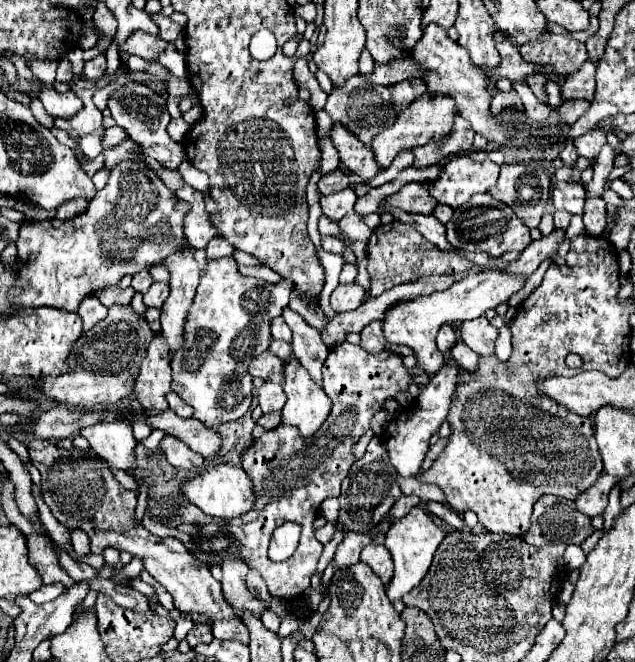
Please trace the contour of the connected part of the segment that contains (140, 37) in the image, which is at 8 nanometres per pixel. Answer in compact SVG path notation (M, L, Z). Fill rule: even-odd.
M134 31L120 49L128 51L128 53L134 53L134 55L140 55L146 63L158 63L158 57L166 51L168 45L170 43L164 41L158 35L150 35L150 33L144 33L144 31Z

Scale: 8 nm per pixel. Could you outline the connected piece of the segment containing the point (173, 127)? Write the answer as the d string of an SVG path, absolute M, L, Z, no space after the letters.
M180 118L177 120L171 120L167 127L167 131L173 140L181 142L184 138L184 135L189 131L190 127L191 125Z

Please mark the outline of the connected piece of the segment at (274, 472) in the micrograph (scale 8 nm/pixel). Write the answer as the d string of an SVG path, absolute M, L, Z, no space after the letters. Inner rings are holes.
M348 341L330 349L322 369L324 391L332 399L332 411L322 427L310 439L302 439L296 427L278 425L256 439L254 445L242 453L242 467L252 477L256 489L256 505L246 515L228 521L224 529L216 525L200 525L202 541L198 543L212 555L214 563L222 563L226 555L242 555L250 567L260 571L268 593L278 599L292 599L308 589L310 577L314 575L322 555L322 543L314 537L312 515L314 519L318 517L320 503L326 497L340 495L340 485L356 461L352 449L370 429L374 413L384 409L386 399L406 393L412 383L412 373L406 371L402 355L388 349L368 353L360 345L352 345ZM286 521L302 525L300 543L292 557L274 563L268 557L268 545L274 529ZM228 533L232 533L234 539L230 539ZM212 537L216 537L216 541L212 541Z

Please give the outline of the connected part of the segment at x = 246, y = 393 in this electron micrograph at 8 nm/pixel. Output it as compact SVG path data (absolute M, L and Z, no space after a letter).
M222 257L222 259L216 259L216 261L212 261L212 259L206 261L206 269L204 269L202 275L200 275L200 285L198 285L198 291L196 291L196 297L194 297L194 303L192 303L192 309L190 309L190 313L188 313L188 321L186 321L186 327L184 327L184 331L186 331L186 343L172 355L172 363L170 363L170 367L172 367L172 391L178 393L188 405L194 407L194 419L202 421L206 427L218 427L218 425L222 425L222 423L226 423L226 421L234 421L234 419L242 417L242 415L248 411L248 407L250 407L250 403L252 403L252 375L248 373L248 363L250 363L256 355L260 355L262 351L266 351L266 349L270 347L270 341L272 341L272 335L270 335L270 321L272 321L274 317L280 317L280 313L284 311L284 307L288 307L292 289L294 289L294 285L292 285L292 281L288 281L288 279L282 279L282 281L270 285L270 283L260 283L260 281L254 279L254 277L244 277L244 275L238 271L238 263L234 261L234 257Z

